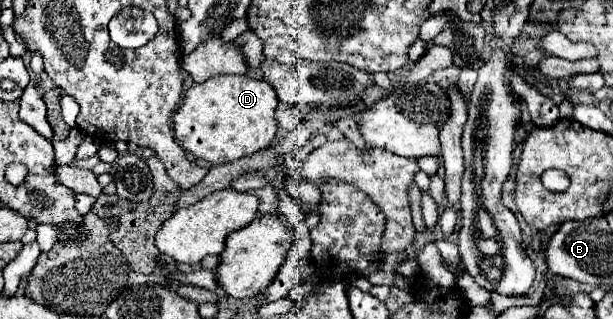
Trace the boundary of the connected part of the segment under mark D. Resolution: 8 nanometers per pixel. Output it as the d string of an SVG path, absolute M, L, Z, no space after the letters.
M219 75L203 83L193 83L173 113L173 131L183 149L211 165L225 165L249 157L271 145L277 133L275 89L249 75Z

